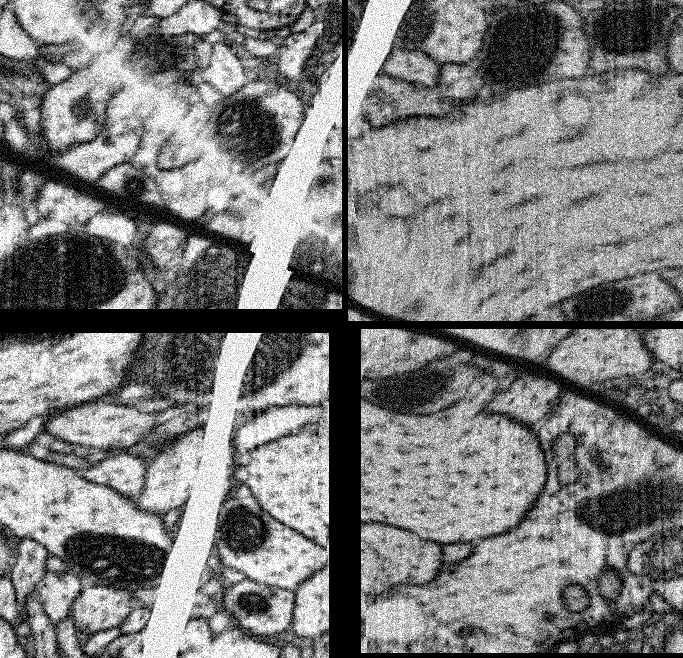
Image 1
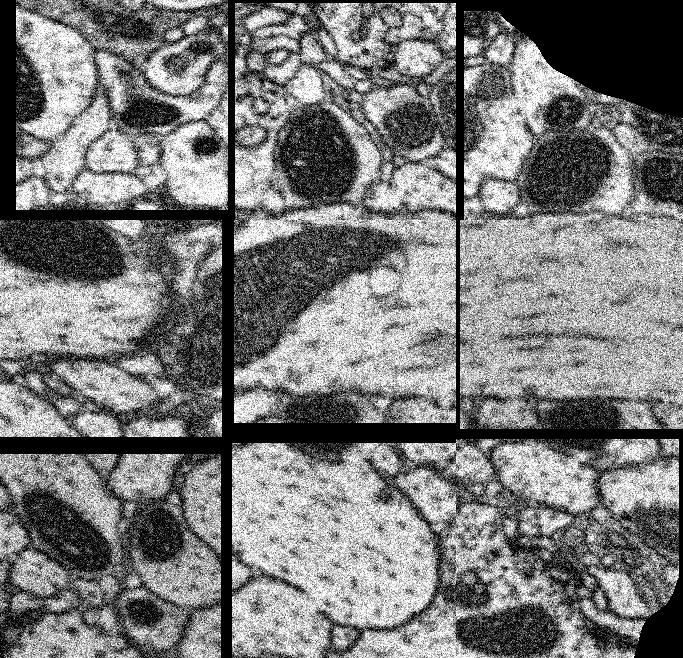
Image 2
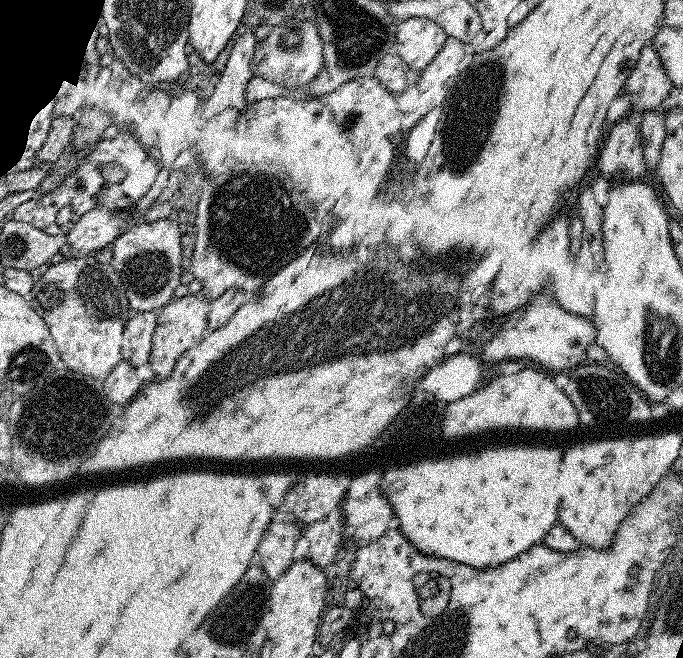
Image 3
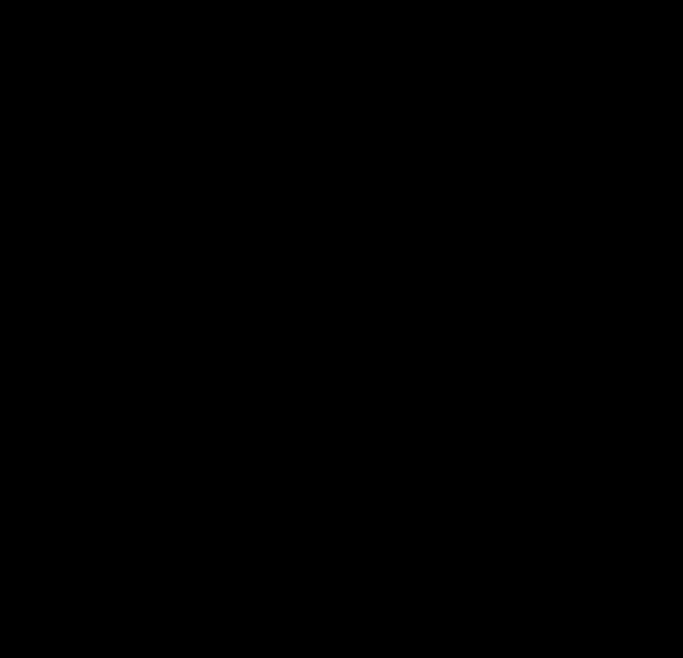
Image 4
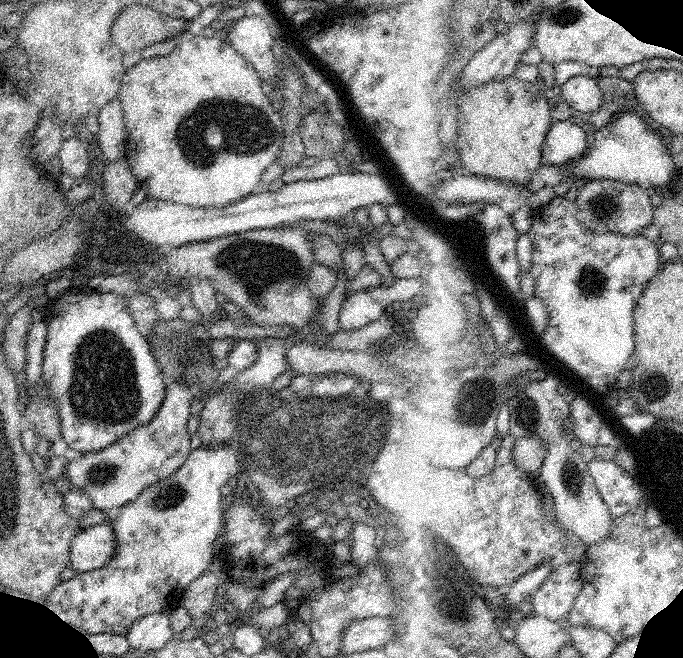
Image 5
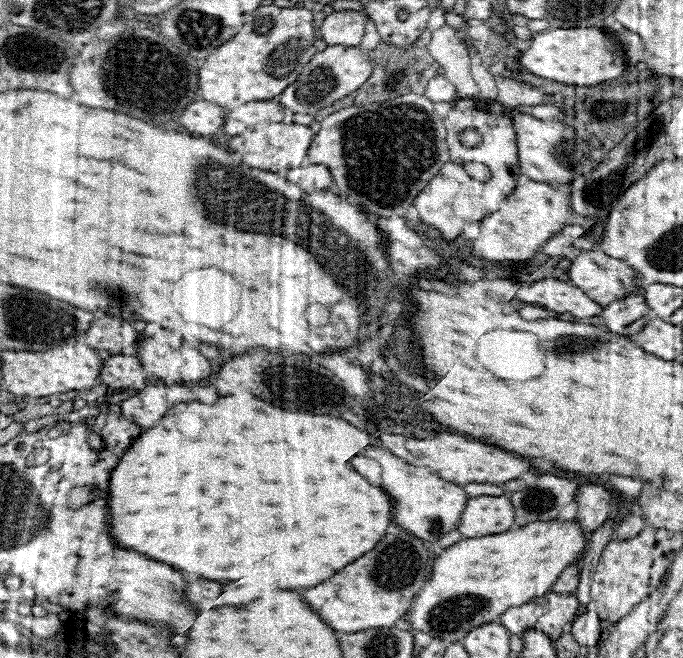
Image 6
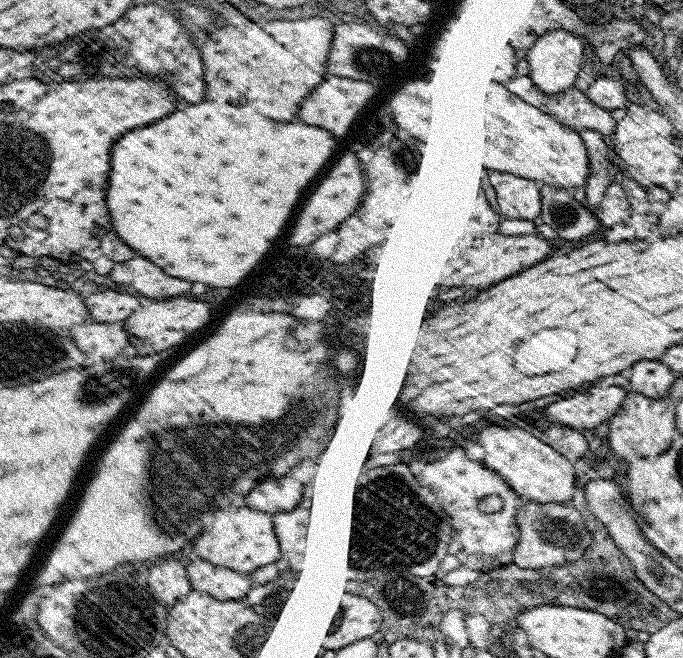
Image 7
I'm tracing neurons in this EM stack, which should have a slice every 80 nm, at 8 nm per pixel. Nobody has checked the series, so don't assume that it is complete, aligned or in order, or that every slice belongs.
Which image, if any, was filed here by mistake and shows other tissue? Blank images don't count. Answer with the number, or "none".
5

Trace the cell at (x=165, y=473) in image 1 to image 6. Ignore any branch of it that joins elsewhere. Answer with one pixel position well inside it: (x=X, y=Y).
(x=426, y=507)

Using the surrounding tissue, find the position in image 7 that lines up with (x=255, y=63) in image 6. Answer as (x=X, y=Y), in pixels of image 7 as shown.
(x=225, y=641)

